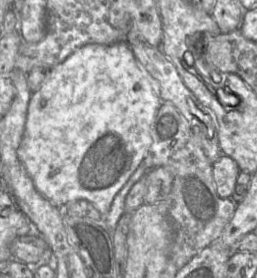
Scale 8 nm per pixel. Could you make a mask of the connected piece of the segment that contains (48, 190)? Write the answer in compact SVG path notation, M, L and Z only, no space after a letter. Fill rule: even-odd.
M119 42L113 45L85 45L76 50L64 62L53 67L49 77L41 88L32 93L28 104L24 134L17 150L18 158L31 177L36 190L56 207L63 210L64 206L68 203L85 199L91 202L103 218L105 218L111 207L113 198L145 158L152 143L151 128L161 103L159 84L150 76L146 69L137 62L128 42Z

